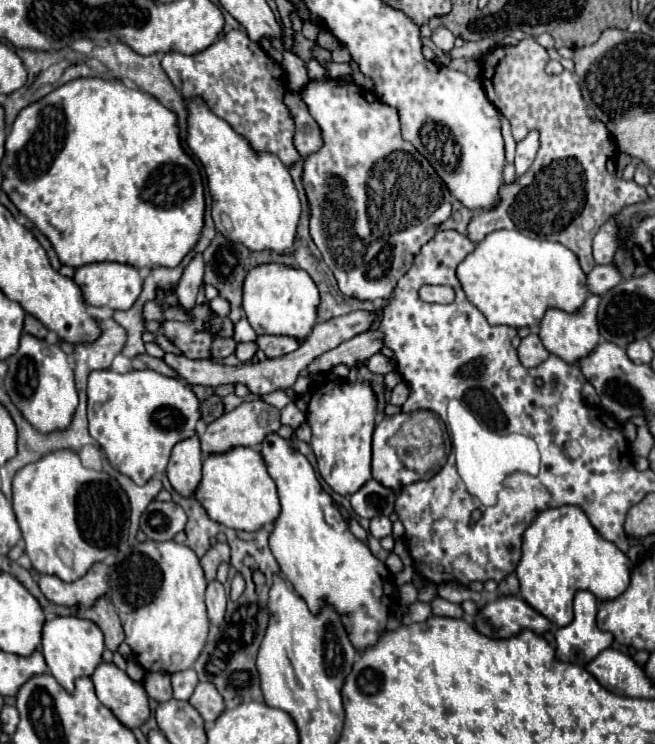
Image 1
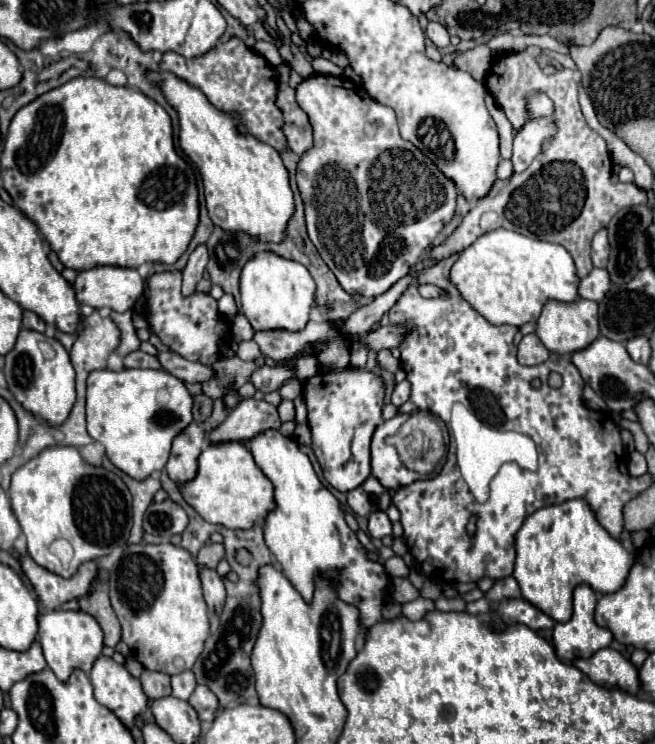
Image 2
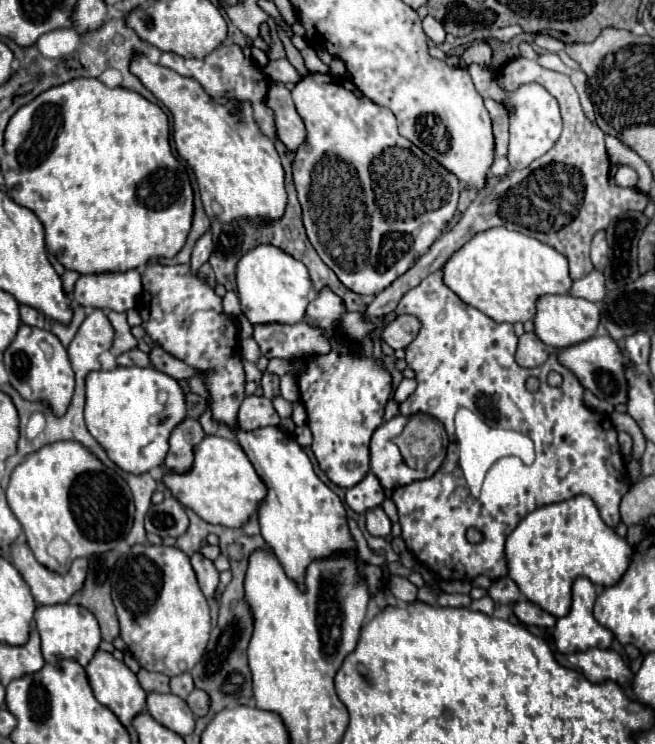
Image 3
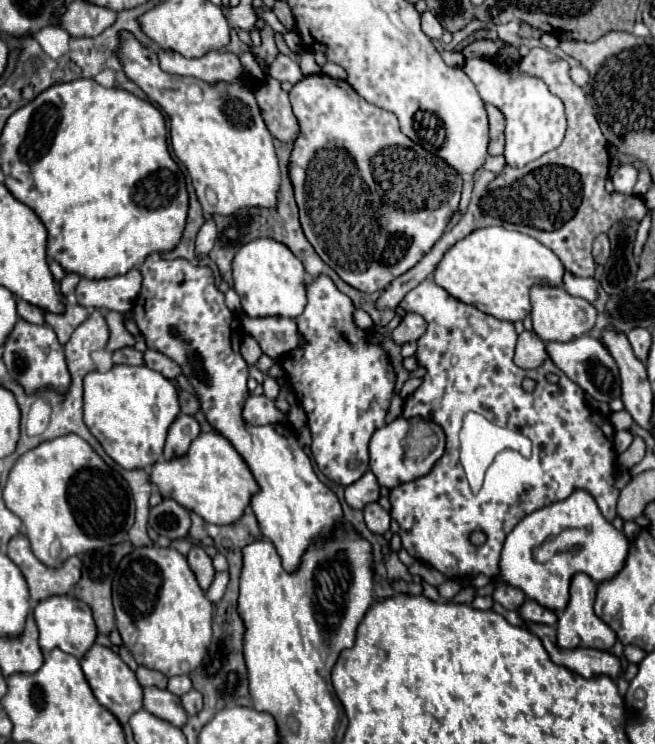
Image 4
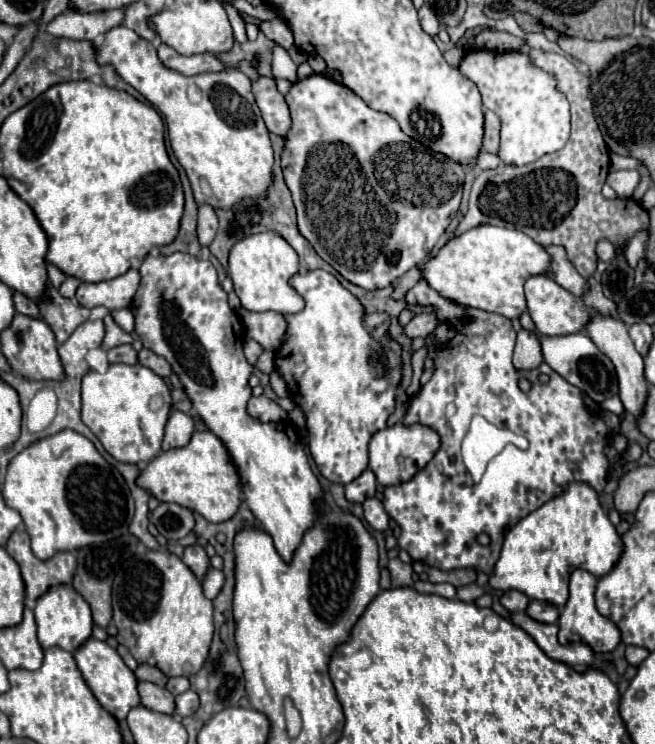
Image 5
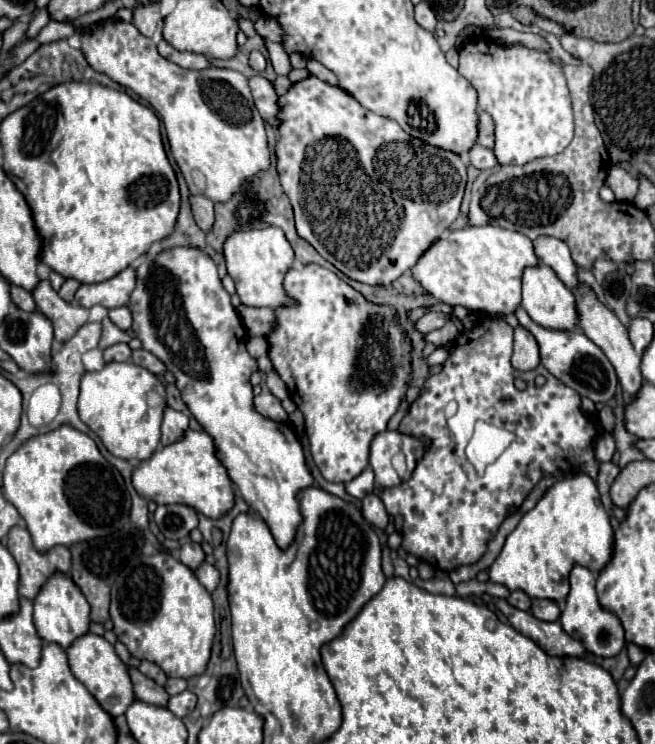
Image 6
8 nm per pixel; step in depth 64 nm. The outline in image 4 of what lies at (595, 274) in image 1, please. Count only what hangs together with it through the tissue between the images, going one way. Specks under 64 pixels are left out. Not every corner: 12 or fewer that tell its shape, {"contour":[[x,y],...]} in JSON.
{"contour":[[564,276],[568,294],[594,302],[600,282],[596,278]]}

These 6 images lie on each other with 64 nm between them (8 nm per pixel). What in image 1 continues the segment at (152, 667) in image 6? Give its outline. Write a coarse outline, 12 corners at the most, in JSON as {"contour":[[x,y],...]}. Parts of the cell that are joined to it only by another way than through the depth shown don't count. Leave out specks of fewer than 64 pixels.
{"contour":[[148,672],[146,694],[156,702],[172,698],[170,676]]}

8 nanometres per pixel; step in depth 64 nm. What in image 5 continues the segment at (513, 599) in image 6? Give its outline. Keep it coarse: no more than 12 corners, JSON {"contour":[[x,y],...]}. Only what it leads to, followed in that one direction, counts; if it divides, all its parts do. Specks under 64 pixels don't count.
{"contour":[[508,590],[500,604],[510,612],[524,612],[528,596],[520,590]]}

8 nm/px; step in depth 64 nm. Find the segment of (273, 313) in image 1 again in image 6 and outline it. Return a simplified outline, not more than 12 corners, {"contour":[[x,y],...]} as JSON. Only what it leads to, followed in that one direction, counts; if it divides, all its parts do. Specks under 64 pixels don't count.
{"contour":[[280,228],[234,232],[228,274],[244,306],[296,306],[294,250]]}

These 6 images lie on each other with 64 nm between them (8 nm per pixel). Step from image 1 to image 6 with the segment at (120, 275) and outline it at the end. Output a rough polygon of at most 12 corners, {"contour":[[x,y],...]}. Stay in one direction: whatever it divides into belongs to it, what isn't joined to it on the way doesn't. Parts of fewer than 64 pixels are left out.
{"contour":[[136,270],[82,284],[76,302],[84,308],[128,306]]}

